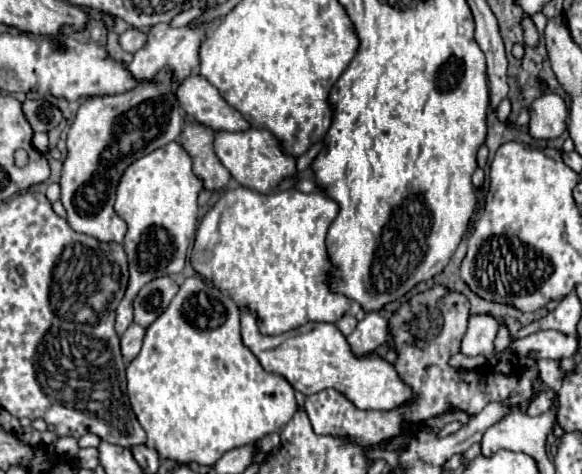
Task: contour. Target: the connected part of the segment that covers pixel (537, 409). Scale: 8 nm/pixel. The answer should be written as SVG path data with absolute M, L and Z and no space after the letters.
M544 389L544 391L538 393L538 397L528 405L526 413L528 413L528 415L538 415L538 413L544 413L544 411L552 409L552 405L554 405L552 399L554 399L554 391L552 391L552 389Z

